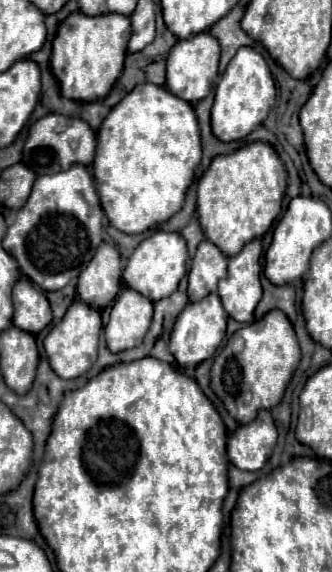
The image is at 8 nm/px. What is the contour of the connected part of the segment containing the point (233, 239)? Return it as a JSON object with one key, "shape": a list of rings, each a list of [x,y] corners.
{"shape":[[[262,141],[248,143],[230,155],[214,157],[208,171],[202,175],[198,183],[198,207],[196,207],[200,227],[206,239],[218,245],[218,249],[226,257],[234,257],[248,241],[260,239],[272,227],[274,219],[282,211],[284,193],[286,193],[286,167],[276,155],[276,151],[268,143],[262,143]]]}

